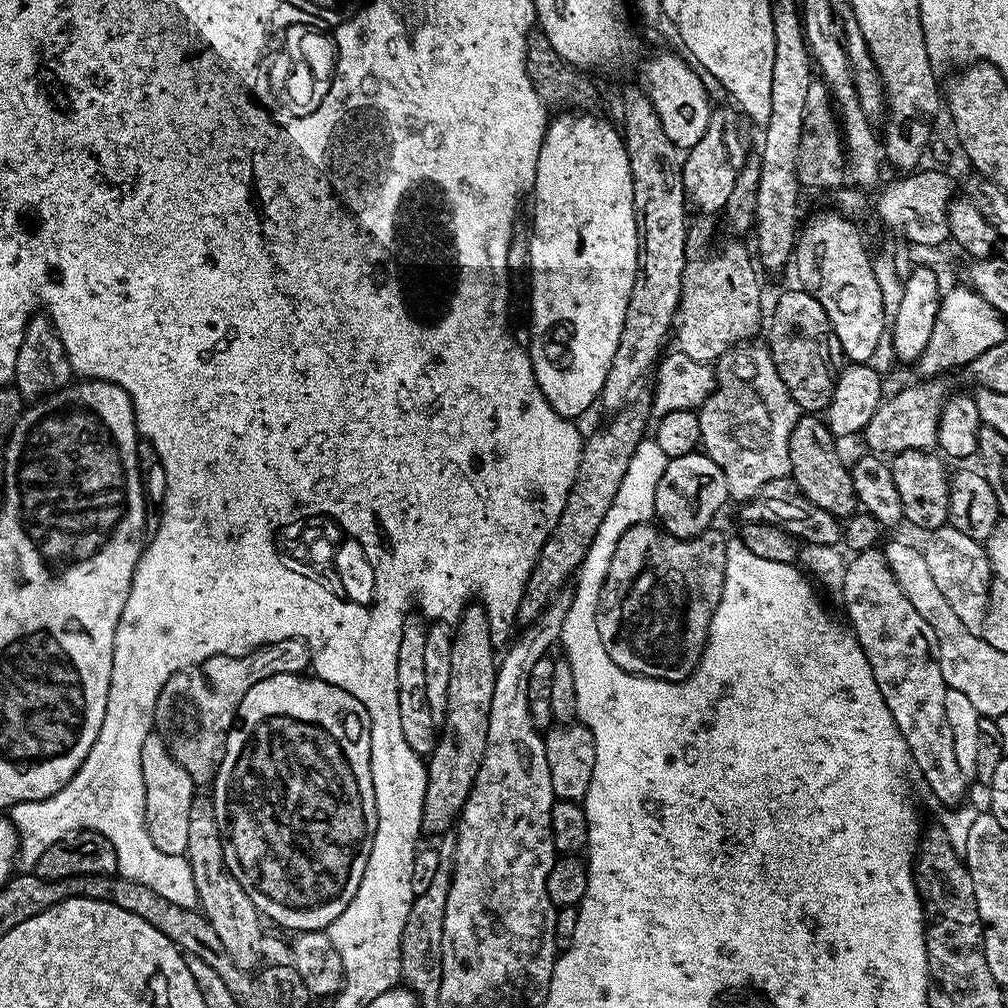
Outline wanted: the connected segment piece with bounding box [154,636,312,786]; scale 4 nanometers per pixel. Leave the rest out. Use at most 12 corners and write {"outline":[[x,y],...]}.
{"outline":[[298,637],[175,672],[155,727],[211,785],[246,690],[304,674]]}

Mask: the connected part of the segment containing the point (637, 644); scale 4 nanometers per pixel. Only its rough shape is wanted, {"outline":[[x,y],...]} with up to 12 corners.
{"outline":[[620,533],[596,607],[614,666],[687,680],[730,540]]}

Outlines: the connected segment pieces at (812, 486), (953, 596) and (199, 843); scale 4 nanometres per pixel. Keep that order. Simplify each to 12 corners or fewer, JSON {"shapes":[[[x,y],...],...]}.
{"shapes":[[[801,415],[790,475],[814,506],[858,511],[849,465],[827,423]],[[951,526],[922,551],[938,591],[978,634],[994,579],[987,547]],[[211,795],[190,806],[199,911],[240,972],[265,963],[265,921],[226,866]]]}

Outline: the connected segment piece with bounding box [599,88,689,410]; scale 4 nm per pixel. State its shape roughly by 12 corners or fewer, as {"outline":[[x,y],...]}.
{"outline":[[643,91],[624,92],[640,239],[599,403],[649,375],[680,306],[685,153]]}

